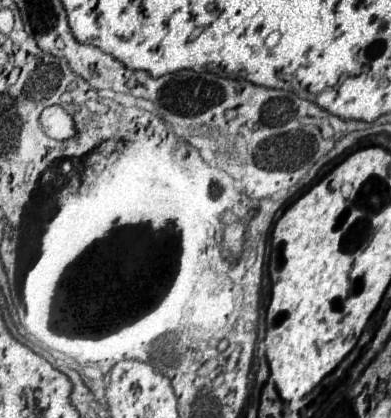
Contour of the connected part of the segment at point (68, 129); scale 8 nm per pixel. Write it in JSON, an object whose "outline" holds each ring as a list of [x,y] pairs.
{"outline":[[[49,106],[41,112],[41,128],[53,140],[67,140],[75,134],[73,118],[61,106]]]}

